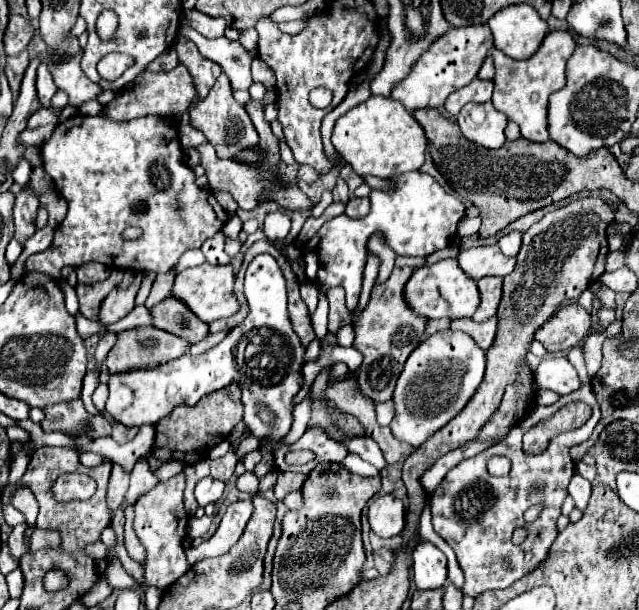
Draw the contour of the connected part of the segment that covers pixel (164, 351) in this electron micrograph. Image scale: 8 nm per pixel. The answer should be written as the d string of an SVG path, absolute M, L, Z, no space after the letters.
M137 327L137 329L121 331L117 335L117 343L109 351L105 363L107 363L109 373L125 373L125 371L133 371L133 369L157 367L161 363L167 363L171 359L177 359L177 357L185 355L187 351L189 351L187 343L183 339L179 339L179 337L173 337L167 331L161 331L157 327Z

